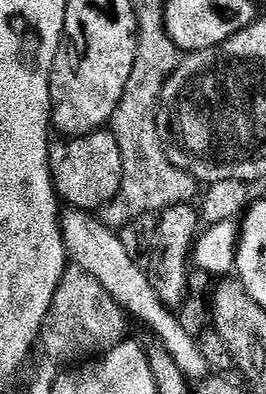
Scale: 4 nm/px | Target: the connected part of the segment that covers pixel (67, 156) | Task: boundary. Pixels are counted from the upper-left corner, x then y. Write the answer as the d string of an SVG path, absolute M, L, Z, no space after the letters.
M110 129L94 130L80 138L59 140L49 149L49 168L51 183L55 186L56 195L68 207L88 212L99 212L105 204L117 196L121 188L123 174L122 150L117 146L117 140Z

